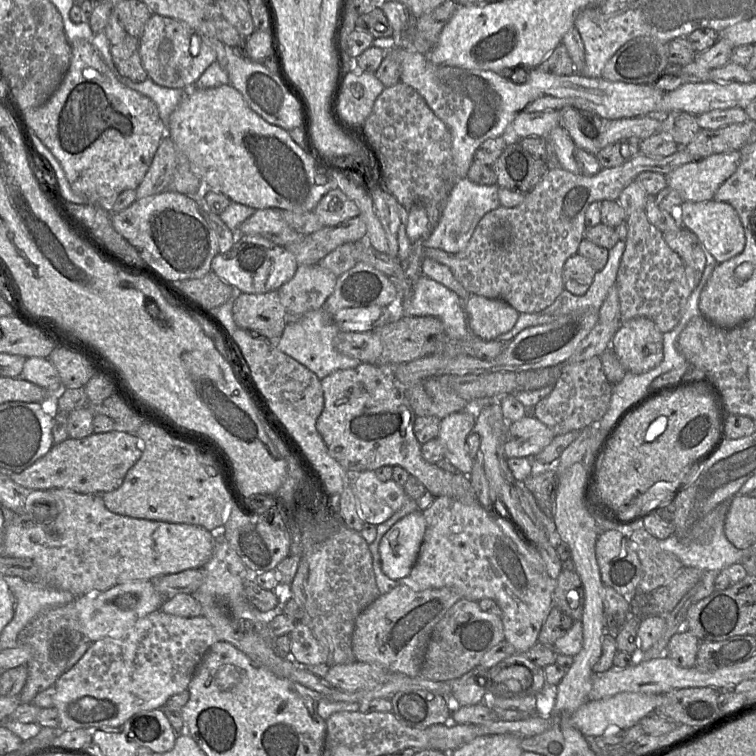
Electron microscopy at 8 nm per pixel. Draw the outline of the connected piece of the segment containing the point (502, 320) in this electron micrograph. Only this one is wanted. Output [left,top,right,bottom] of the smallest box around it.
[464,294,519,340]

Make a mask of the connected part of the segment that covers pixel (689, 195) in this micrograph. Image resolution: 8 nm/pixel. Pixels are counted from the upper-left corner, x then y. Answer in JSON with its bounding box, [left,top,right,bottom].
[665,150,740,201]

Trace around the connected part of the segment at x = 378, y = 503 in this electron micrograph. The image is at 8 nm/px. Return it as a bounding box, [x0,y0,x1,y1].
[352,470,406,525]

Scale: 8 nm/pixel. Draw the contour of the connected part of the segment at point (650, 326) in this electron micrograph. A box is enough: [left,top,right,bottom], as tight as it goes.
[611,317,663,374]

